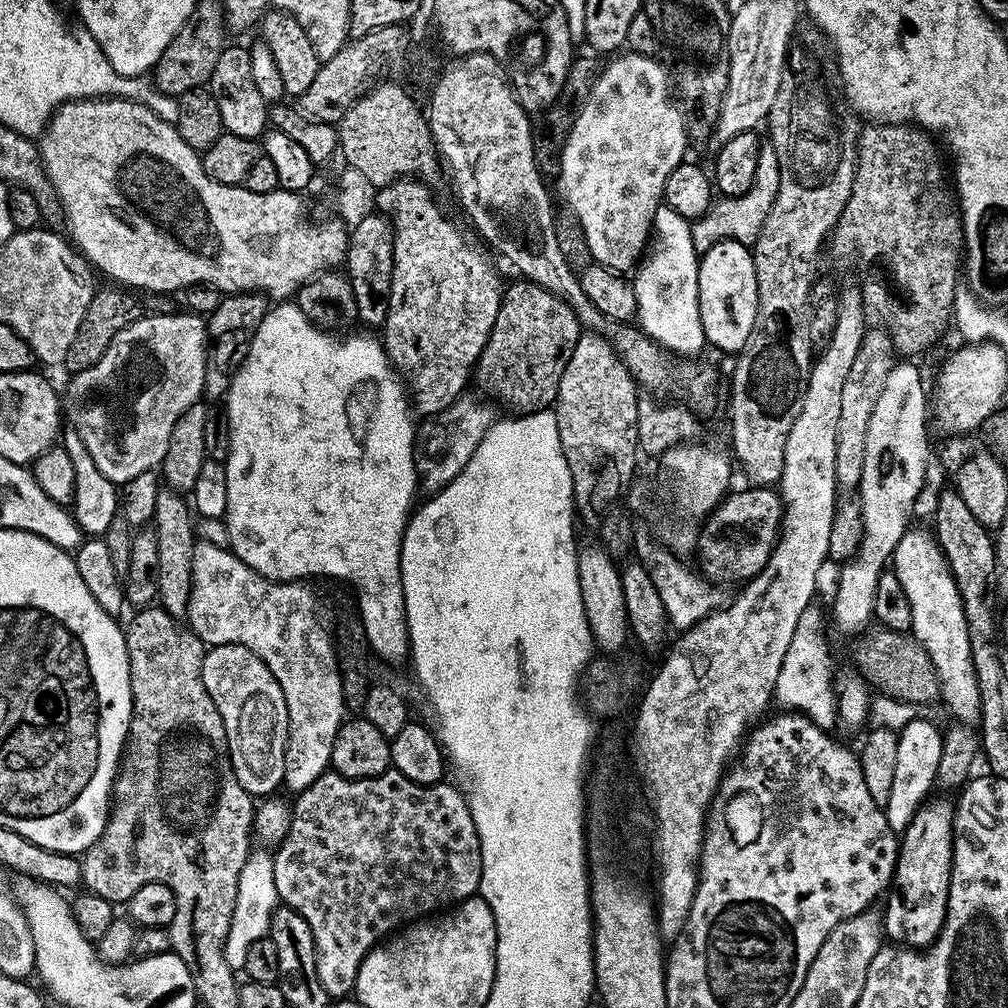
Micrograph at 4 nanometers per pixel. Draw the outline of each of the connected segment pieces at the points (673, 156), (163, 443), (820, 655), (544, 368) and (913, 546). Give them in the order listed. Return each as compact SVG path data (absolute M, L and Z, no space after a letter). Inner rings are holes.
M637 52L623 55L605 63L594 82L594 90L590 90L590 98L582 106L564 143L554 176L554 192L559 203L561 200L572 211L571 219L580 227L593 261L613 272L628 274L639 265L650 243L652 219L662 206L666 178L685 159L684 147L689 147L690 141L665 65L663 68L659 59L639 56Z
M187 310L179 311L169 316L141 315L140 319L126 326L122 334L114 334L114 342L110 342L106 354L102 354L94 366L71 377L72 385L68 388L68 396L66 392L66 400L72 403L75 431L86 442L94 466L98 466L98 470L102 470L102 474L117 486L163 465L174 422L178 422L189 406L203 397L210 339L206 320Z
M816 606L809 607L802 618L798 618L798 630L794 630L794 638L790 638L790 650L786 650L774 693L775 703L780 703L781 709L808 716L819 725L825 723L824 719L835 721L838 716L834 675L832 676L832 668L828 662L828 648L823 644L823 620L826 620L825 615L823 618Z
M520 278L517 281L517 284L512 284L509 288L507 285L503 289L498 318L474 369L474 384L481 388L477 389L485 397L493 401L501 400L506 407L513 408L513 413L543 412L556 403L558 382L562 382L566 364L582 333L582 325L565 300L550 294L550 290L538 286L533 280Z
M915 528L905 532L898 546L892 551L890 568L895 572L898 582L902 582L906 598L910 598L910 632L924 647L926 654L930 654L930 662L940 683L939 699L944 700L945 706L957 716L955 719L961 725L972 726L980 719L980 695L970 654L970 634L966 626L962 598L933 533Z

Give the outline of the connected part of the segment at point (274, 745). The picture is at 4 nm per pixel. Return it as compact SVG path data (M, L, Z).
M213 644L204 653L202 662L202 682L206 685L206 694L214 698L214 706L218 706L218 714L222 714L222 724L226 726L226 738L230 750L230 762L234 766L234 774L238 782L254 798L268 798L284 782L286 766L286 744L288 742L288 715L286 714L286 698L282 694L282 686L270 674L266 662L258 658L246 646L237 644Z

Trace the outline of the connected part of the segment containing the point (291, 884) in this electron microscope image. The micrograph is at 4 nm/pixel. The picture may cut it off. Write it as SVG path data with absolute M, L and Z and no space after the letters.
M329 770L322 773L307 790L295 797L296 804L291 805L292 821L288 833L279 842L272 857L274 884L277 887L279 903L285 908L292 908L298 914L302 914L302 918L306 918L306 926L310 926L310 934L314 934L318 982L322 982L322 990L326 990L330 998L348 998L353 995L358 970L368 951L393 935L401 926L427 918L441 910L447 910L459 904L461 900L469 900L479 893L482 878L482 850L478 830L474 826L474 818L468 808L465 793L457 785L456 789L454 785L446 783L419 785L418 782L411 781L397 770L389 770L376 777L366 777L364 780L348 780L336 771Z

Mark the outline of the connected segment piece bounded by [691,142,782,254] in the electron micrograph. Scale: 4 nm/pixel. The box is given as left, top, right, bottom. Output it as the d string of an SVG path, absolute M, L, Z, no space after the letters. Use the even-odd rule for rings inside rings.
M771 142L761 143L758 166L754 170L754 182L750 190L737 196L720 196L706 215L691 221L696 253L706 253L710 246L723 240L742 242L749 246L755 244L758 234L762 234L762 222L766 222L766 214L770 214L770 206L774 206L774 198L778 198L778 182L782 182L782 170L778 170L778 154Z

